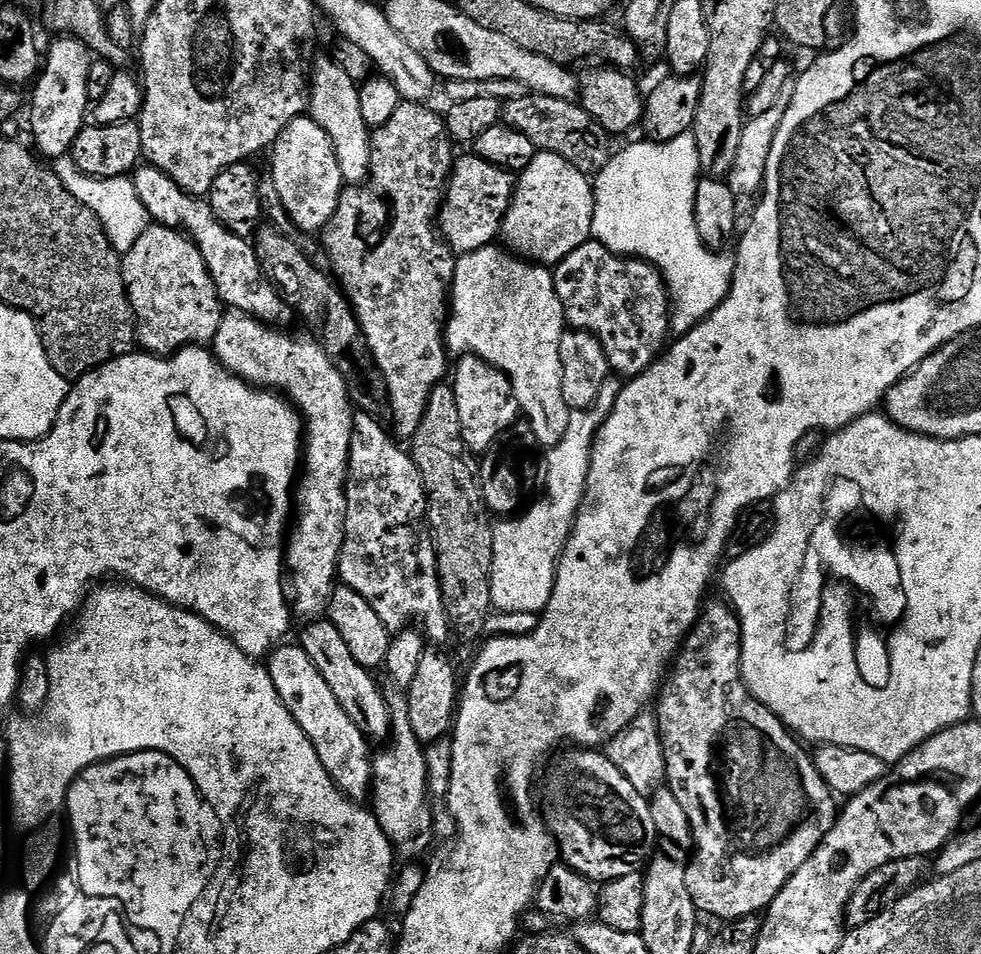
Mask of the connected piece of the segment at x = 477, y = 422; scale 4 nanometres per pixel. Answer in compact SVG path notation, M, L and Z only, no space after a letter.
M464 354L457 360L460 361L457 364L455 361L454 364L454 370L456 366L456 380L453 379L451 381L451 386L458 398L458 418L462 422L462 438L464 439L464 444L471 452L483 454L489 451L495 445L492 443L496 439L499 441L504 432L518 419L517 409L513 407L512 384L509 382L505 372L498 370L493 364L488 364L480 356Z

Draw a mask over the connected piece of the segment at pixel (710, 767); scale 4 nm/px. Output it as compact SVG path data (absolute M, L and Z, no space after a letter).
M727 602L721 604L703 605L700 619L692 627L691 632L684 638L679 652L674 657L674 663L663 681L658 692L658 699L654 704L654 715L660 723L660 741L664 743L664 775L667 787L671 788L674 797L681 803L692 828L692 853L694 860L687 865L688 892L698 909L703 915L710 914L720 918L722 922L735 922L742 917L753 916L765 911L772 900L780 893L782 886L795 874L796 870L810 858L826 838L827 834L836 824L838 815L837 797L832 789L826 786L822 774L818 774L815 759L803 752L801 741L784 727L784 723L777 718L762 702L758 702L750 694L746 682L742 678L740 659L742 658L742 630L740 617L736 609Z

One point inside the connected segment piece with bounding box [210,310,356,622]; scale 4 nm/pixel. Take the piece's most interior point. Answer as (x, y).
(265, 356)

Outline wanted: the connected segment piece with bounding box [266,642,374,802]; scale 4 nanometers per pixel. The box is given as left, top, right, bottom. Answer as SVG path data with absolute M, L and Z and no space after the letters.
M284 642L273 648L266 660L268 673L282 702L286 706L286 710L290 710L290 714L298 722L298 726L308 735L308 740L317 751L322 766L326 766L326 774L330 774L332 781L343 790L348 799L357 802L367 801L372 790L372 761L374 759L373 749L368 749L369 737L365 736L357 724L350 722L350 714L346 714L346 710L342 710L342 706L338 706L338 698L334 698L334 690L330 690L330 686L326 686L326 678L322 678L322 674L318 674L318 666L314 666L314 662L310 662L310 654L306 654L306 650L301 648L299 643L288 643Z

